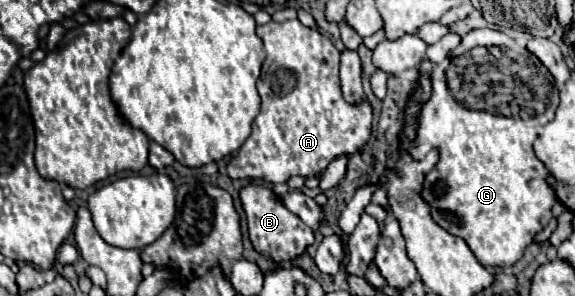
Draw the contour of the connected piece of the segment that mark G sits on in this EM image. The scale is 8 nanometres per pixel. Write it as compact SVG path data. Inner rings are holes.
M475 30L463 38L459 48L449 52L447 68L433 68L431 82L433 94L421 110L417 142L409 144L413 158L423 158L431 148L441 150L435 170L425 176L423 198L433 208L433 220L449 234L463 238L483 266L513 266L533 242L535 234L549 224L551 208L557 202L555 180L533 152L533 140L539 128L553 120L559 106L555 80L533 54L527 50L521 52L511 38L495 30ZM521 90L529 90L533 96L521 98Z

